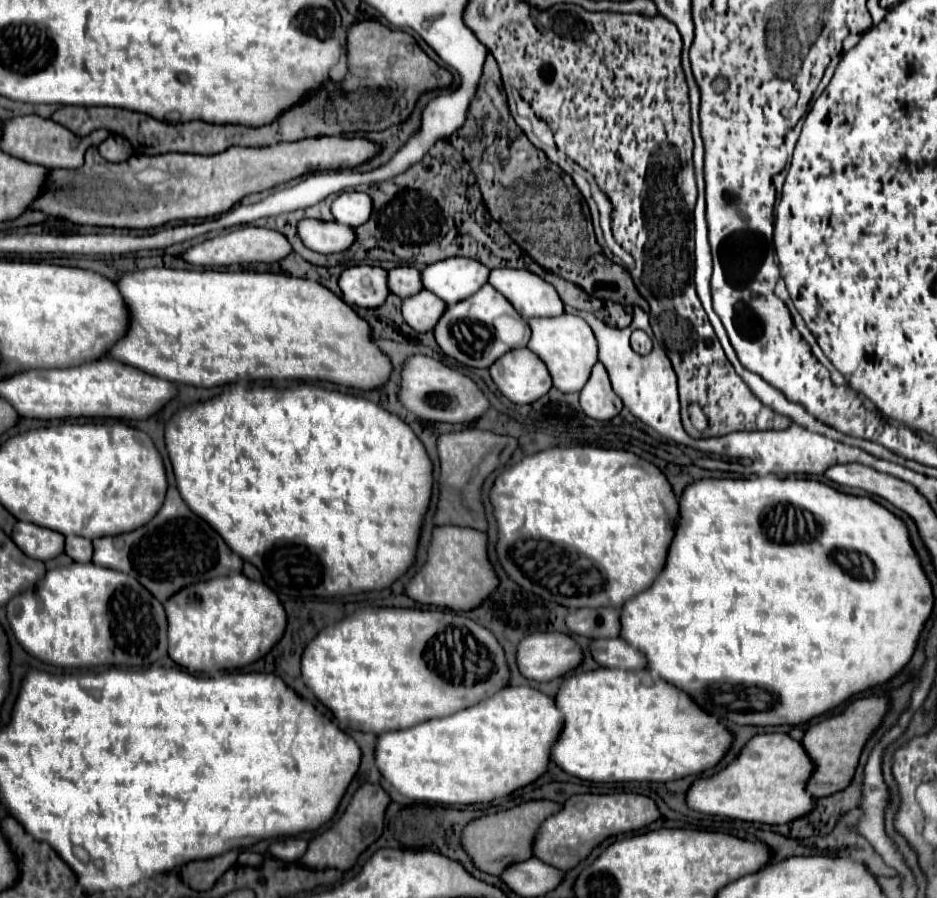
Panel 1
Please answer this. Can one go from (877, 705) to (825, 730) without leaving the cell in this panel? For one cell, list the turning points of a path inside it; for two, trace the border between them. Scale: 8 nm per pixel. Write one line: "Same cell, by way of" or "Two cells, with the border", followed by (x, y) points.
Same cell, by way of (849, 727)

